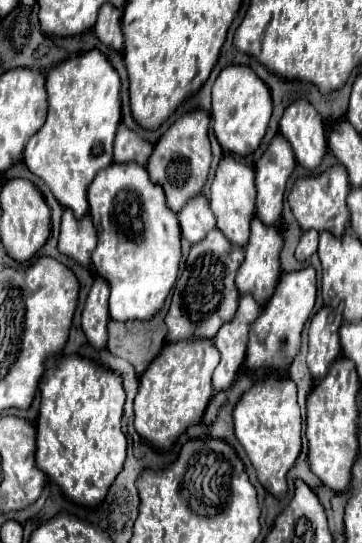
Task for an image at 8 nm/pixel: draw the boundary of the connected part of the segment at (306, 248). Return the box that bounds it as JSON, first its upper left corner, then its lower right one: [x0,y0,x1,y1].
[296,231,318,261]

